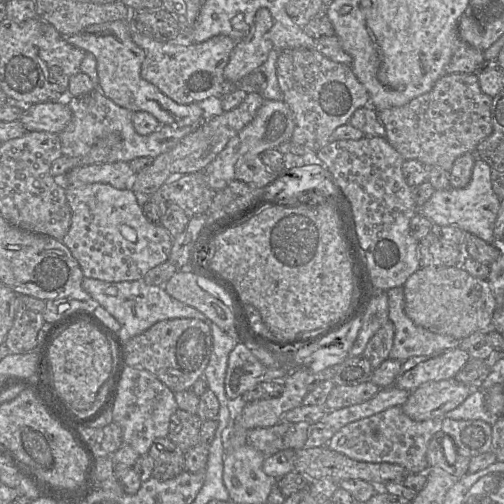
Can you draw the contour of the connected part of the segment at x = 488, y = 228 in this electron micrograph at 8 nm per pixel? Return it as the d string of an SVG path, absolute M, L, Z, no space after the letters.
M476 158L471 180L466 187L435 190L430 199L422 207L419 207L419 211L432 224L441 226L456 225L463 231L474 234L487 243L495 243L493 228L501 200L492 189L492 179L493 171L491 167L482 159Z

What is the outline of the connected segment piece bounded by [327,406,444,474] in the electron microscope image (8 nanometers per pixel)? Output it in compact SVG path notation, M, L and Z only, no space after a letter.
M401 406L351 422L330 439L327 447L353 460L369 463L392 463L405 467L410 473L427 473L427 447L433 435L442 431L444 417L424 421L409 418Z

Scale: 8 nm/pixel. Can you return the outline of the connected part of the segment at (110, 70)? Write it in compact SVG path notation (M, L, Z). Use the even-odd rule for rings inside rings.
M116 20L93 24L76 34L65 36L65 39L95 56L99 77L98 88L119 106L132 112L149 112L162 125L183 127L201 124L203 121L206 111L198 103L178 104L141 77L145 52L132 40L129 21Z

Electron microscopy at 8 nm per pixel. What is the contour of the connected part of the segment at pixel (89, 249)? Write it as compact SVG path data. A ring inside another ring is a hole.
M88 183L65 186L65 195L71 209L71 225L62 242L78 261L84 277L106 282L136 281L143 279L152 268L168 261L173 238L160 223L153 223L145 217L132 189Z

